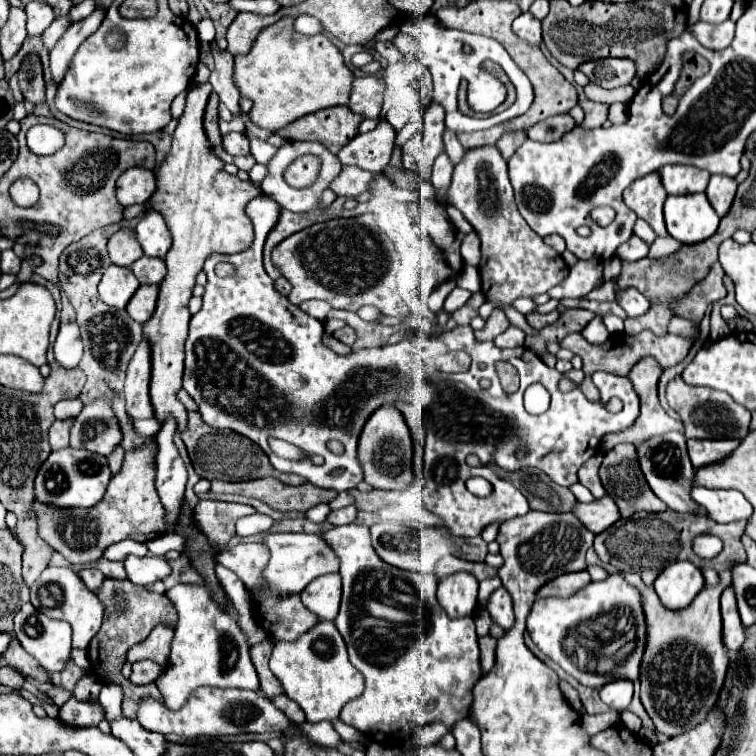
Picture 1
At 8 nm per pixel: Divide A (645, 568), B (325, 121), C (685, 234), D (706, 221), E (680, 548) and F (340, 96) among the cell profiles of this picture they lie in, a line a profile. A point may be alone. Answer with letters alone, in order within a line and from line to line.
A E
B
C D
F

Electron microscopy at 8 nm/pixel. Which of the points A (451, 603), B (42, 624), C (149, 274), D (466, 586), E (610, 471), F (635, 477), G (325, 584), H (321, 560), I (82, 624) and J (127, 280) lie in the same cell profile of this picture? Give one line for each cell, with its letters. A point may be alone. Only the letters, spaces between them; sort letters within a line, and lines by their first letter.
A D
B
C
E F
G
H
I
J

